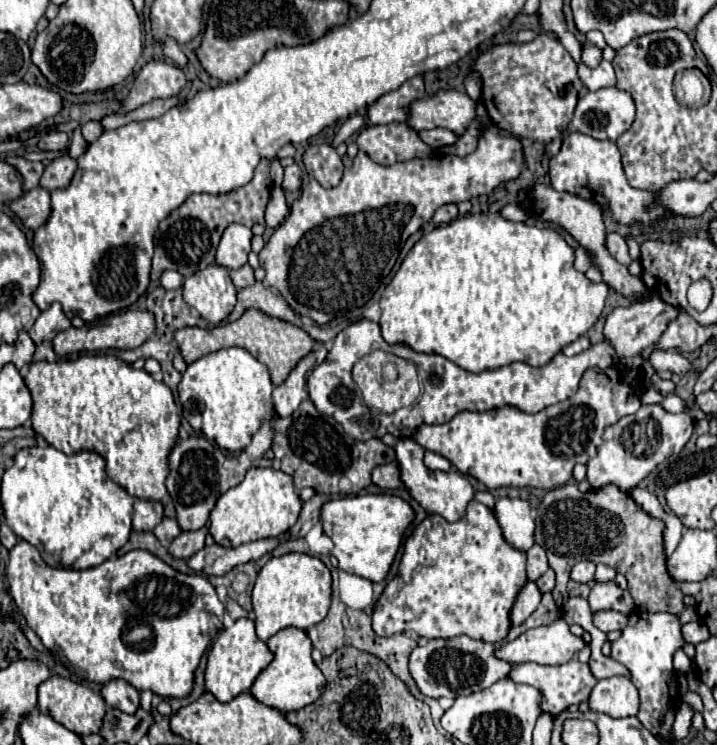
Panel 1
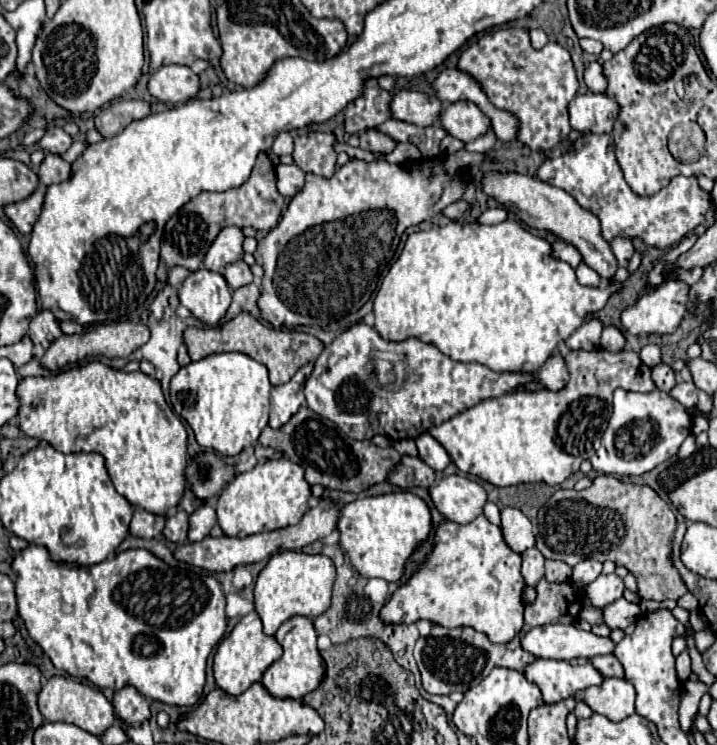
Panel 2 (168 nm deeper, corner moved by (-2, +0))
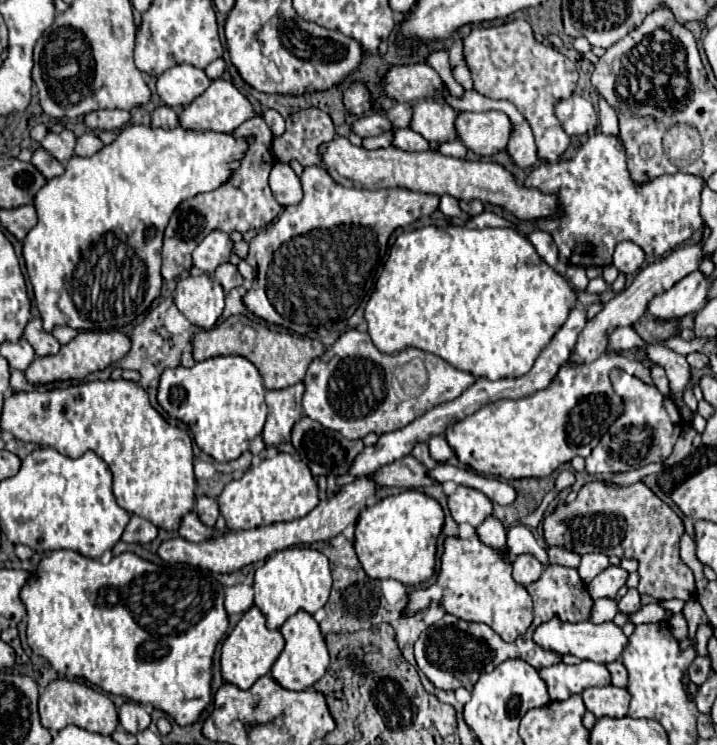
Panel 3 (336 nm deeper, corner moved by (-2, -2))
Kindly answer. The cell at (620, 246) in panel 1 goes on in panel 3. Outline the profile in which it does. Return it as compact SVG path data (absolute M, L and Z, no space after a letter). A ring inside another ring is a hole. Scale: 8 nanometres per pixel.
M626 240L626 242L620 242L620 244L616 246L614 266L616 266L622 274L632 274L632 272L640 270L642 262L644 262L644 250L642 250L638 244Z

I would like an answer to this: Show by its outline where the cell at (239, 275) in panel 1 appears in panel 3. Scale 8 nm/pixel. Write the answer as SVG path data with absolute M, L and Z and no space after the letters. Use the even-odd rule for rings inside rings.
M230 262L220 264L220 266L214 270L212 278L220 282L220 286L224 288L224 292L230 292L232 288L236 288L236 286L242 284L242 276L240 276L238 268L236 268L234 264L230 264Z

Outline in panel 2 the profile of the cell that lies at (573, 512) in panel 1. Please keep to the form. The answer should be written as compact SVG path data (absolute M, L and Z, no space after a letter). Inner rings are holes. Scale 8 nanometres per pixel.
M596 476L590 488L586 490L564 490L560 488L550 496L550 500L538 510L538 534L536 548L548 560L562 560L568 566L576 566L580 560L596 558L598 562L612 560L618 566L624 566L638 580L638 594L642 600L678 600L688 590L682 584L676 568L670 560L670 544L676 530L676 516L670 506L648 486L638 486L632 482L622 482L614 476Z

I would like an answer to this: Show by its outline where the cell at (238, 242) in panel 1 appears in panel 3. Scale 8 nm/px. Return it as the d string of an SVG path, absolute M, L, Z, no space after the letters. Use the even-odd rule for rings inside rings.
M210 232L192 252L192 262L202 272L214 272L220 264L228 262L232 254L232 240L224 232Z

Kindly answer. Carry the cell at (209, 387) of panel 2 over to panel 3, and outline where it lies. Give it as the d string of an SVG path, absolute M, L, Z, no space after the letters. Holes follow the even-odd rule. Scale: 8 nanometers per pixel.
M216 356L204 362L196 362L192 368L184 368L184 366L166 368L160 376L156 398L172 420L180 420L188 426L188 430L194 434L196 446L202 452L210 454L218 462L230 462L236 460L242 452L246 452L250 440L262 432L266 422L264 394L266 388L262 384L262 376L252 362L248 362L242 356Z

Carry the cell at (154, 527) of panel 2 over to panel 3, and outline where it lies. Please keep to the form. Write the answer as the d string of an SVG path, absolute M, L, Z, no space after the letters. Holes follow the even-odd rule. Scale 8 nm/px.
M132 516L124 534L122 534L122 542L138 542L138 544L148 544L158 536L158 528L148 522L146 518L140 516Z

